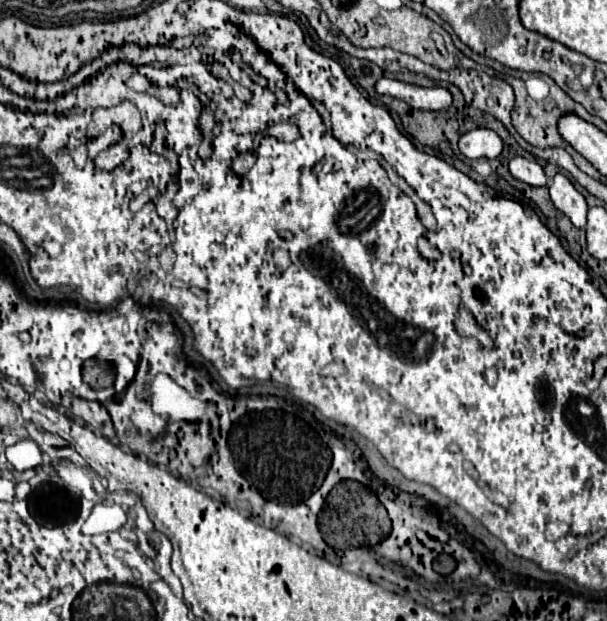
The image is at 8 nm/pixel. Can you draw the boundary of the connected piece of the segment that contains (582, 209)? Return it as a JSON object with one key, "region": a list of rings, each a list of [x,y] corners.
{"region":[[[556,174],[556,176],[552,178],[550,198],[552,198],[554,206],[556,206],[562,214],[566,214],[576,228],[584,228],[588,204],[586,204],[586,200],[584,200],[584,196],[574,188],[574,184],[572,184],[564,174]]]}

